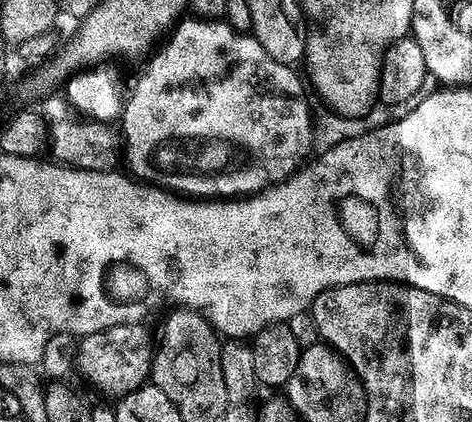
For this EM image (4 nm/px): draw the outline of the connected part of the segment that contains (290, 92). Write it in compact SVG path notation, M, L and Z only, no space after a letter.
M202 19L180 20L172 28L169 40L150 58L151 66L140 79L131 98L126 98L121 114L121 132L125 146L125 165L138 180L172 190L180 195L190 195L195 199L238 199L244 195L262 193L270 185L286 181L292 173L304 164L303 156L311 145L311 109L307 106L305 81L295 74L296 70L285 63L277 63L261 43L251 33L238 33L226 20L204 21Z

